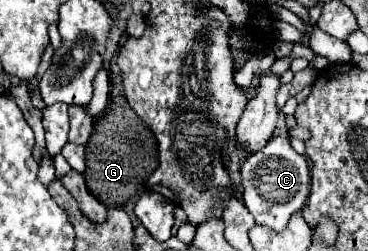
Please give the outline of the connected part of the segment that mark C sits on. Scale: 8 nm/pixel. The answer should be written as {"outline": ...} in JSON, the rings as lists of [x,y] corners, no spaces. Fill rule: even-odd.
{"outline":[[[271,137],[267,145],[253,151],[243,167],[243,201],[259,225],[283,231],[293,213],[299,213],[309,197],[309,167],[303,155],[299,155],[287,137]]]}

